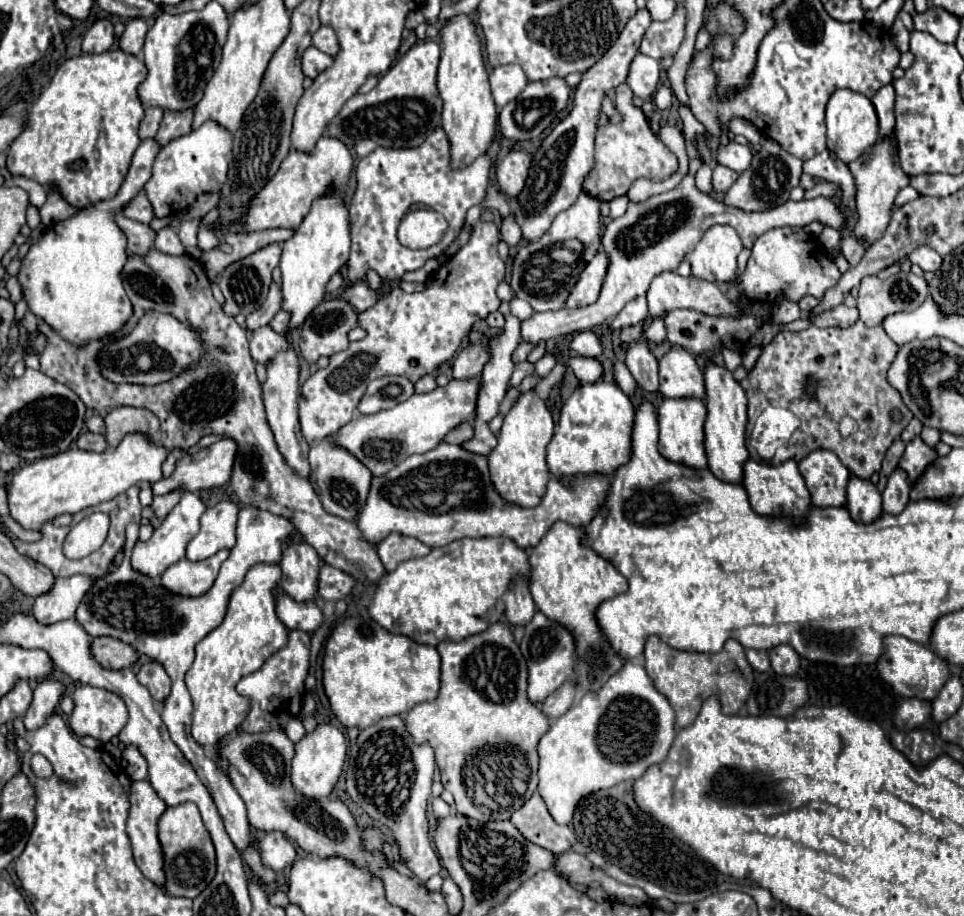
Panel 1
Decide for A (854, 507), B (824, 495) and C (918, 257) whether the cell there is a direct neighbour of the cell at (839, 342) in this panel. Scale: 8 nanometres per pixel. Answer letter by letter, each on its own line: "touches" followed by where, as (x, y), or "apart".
A: touches (860, 476)
B: touches (832, 452)
C: apart

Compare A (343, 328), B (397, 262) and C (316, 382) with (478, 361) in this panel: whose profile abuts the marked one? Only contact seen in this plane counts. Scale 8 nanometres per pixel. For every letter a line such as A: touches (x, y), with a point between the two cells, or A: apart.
A: apart
B: apart
C: touches (455, 355)

